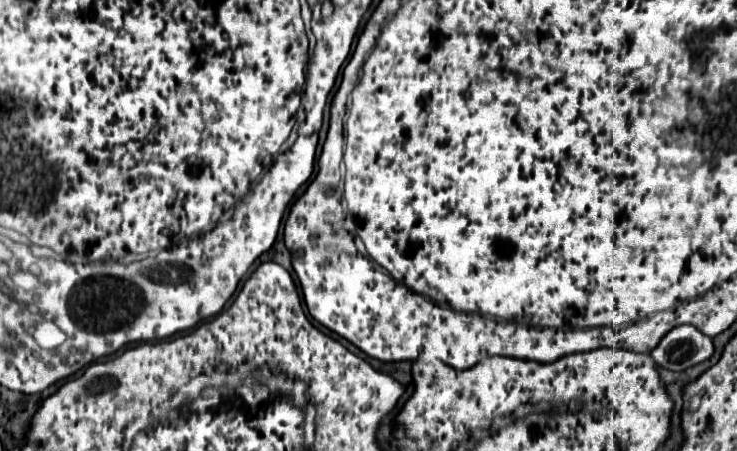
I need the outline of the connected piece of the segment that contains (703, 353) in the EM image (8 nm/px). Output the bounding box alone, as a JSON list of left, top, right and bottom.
[651,325,713,371]

